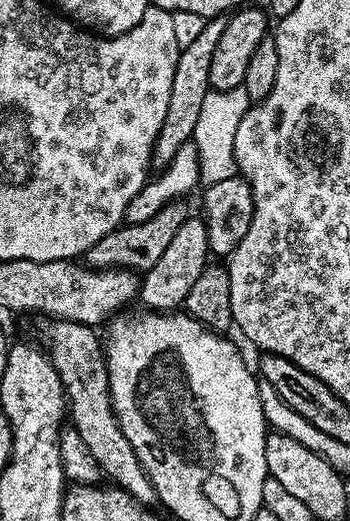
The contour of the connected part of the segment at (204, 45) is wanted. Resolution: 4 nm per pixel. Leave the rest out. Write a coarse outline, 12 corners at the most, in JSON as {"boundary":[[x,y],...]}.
{"boundary":[[228,18],[206,20],[178,55],[152,166],[194,138]]}

